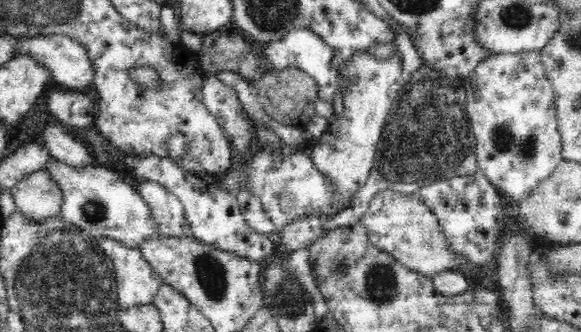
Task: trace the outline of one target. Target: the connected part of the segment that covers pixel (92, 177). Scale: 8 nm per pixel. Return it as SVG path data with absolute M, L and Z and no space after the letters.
M50 156L43 173L51 175L63 190L63 222L79 226L88 237L97 240L102 236L126 247L139 248L150 237L160 235L149 204L138 189L117 176L113 166L89 163L87 167L71 167Z

